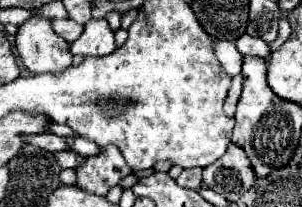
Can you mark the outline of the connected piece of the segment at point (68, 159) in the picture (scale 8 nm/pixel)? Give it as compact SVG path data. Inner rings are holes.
M57 152L55 160L59 162L61 168L75 168L83 162L83 156L77 156L75 152Z

